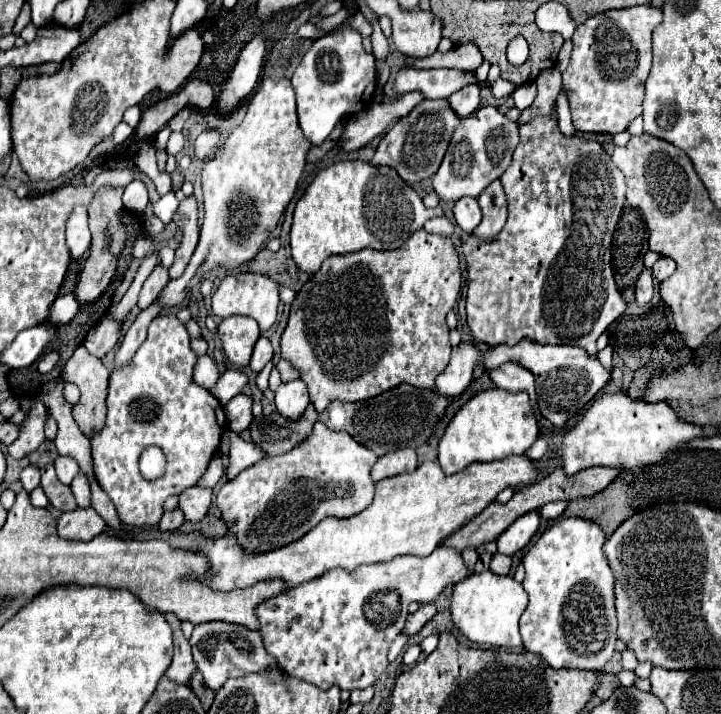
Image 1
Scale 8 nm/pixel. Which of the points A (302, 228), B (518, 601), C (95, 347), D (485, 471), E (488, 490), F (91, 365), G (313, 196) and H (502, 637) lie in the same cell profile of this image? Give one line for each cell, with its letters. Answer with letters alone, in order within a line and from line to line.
A G
B H
C
D E
F

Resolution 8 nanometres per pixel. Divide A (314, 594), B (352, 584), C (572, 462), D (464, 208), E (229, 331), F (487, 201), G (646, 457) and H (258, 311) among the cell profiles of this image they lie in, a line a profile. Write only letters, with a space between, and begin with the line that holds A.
A B
C G
D
E
F
H

